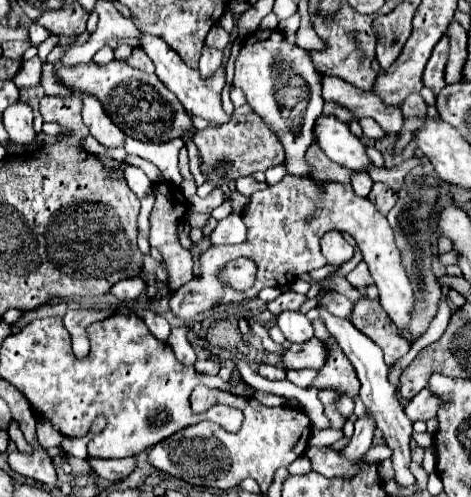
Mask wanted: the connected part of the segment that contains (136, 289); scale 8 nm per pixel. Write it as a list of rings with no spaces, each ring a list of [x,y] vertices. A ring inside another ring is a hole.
[[[139,277],[121,280],[110,290],[110,294],[114,294],[114,296],[120,298],[120,300],[136,298],[138,294],[142,294],[142,292],[140,292]]]

